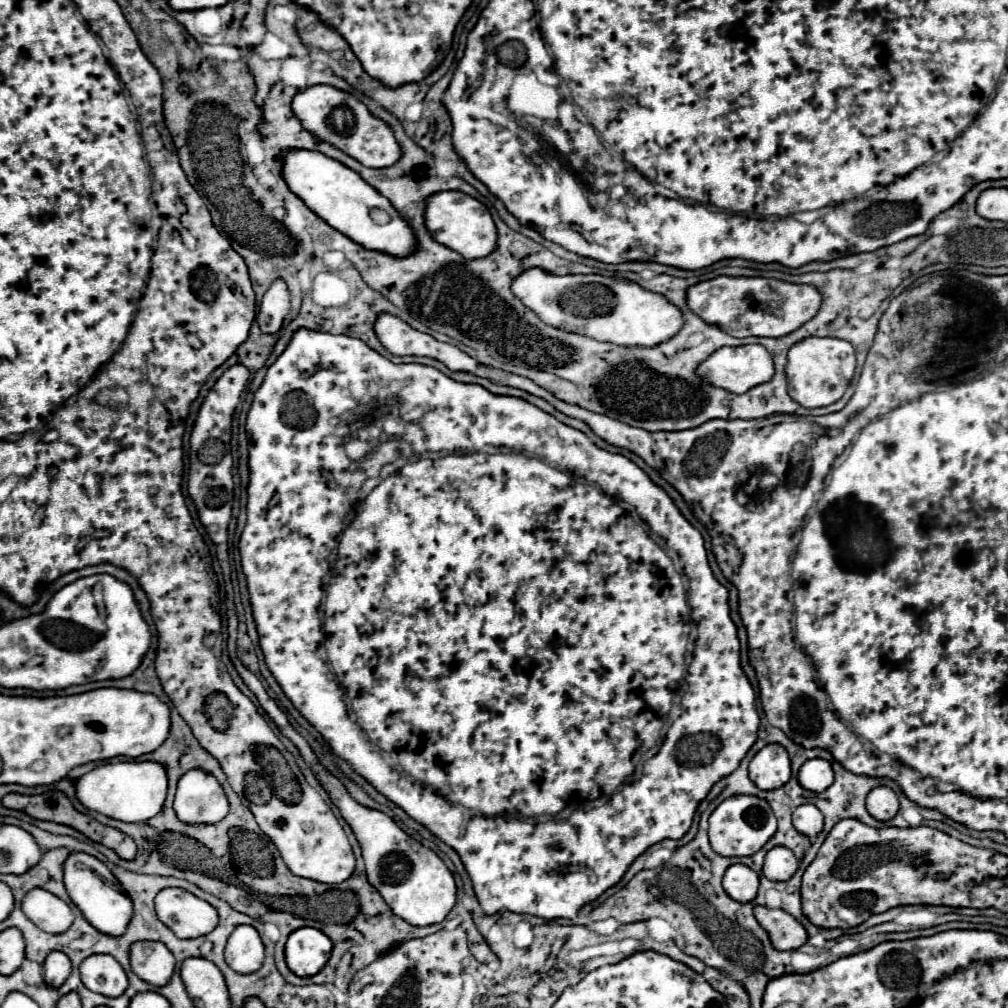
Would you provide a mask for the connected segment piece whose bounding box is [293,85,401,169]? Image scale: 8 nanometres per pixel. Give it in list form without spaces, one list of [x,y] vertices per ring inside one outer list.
[[[331,85],[309,87],[295,95],[293,111],[301,119],[303,127],[313,131],[317,139],[333,143],[337,149],[345,151],[365,167],[391,167],[401,157],[401,147],[393,135],[393,129],[383,119],[371,115],[367,105],[347,91],[335,89]]]

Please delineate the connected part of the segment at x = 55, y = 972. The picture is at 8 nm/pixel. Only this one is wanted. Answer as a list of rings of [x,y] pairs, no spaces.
[[[61,951],[49,953],[43,967],[45,967],[45,983],[53,989],[61,987],[65,983],[65,979],[69,977],[69,973],[71,973],[71,961]]]

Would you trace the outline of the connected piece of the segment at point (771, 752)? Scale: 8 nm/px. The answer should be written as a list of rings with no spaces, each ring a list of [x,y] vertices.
[[[779,743],[765,745],[749,763],[749,777],[761,789],[777,789],[791,777],[789,753]]]

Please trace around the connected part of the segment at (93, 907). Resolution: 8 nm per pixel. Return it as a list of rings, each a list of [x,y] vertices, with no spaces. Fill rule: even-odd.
[[[71,853],[65,861],[65,887],[71,901],[83,913],[83,917],[101,933],[109,937],[121,937],[133,917],[133,903],[121,889],[115,875],[95,857],[87,853]]]

